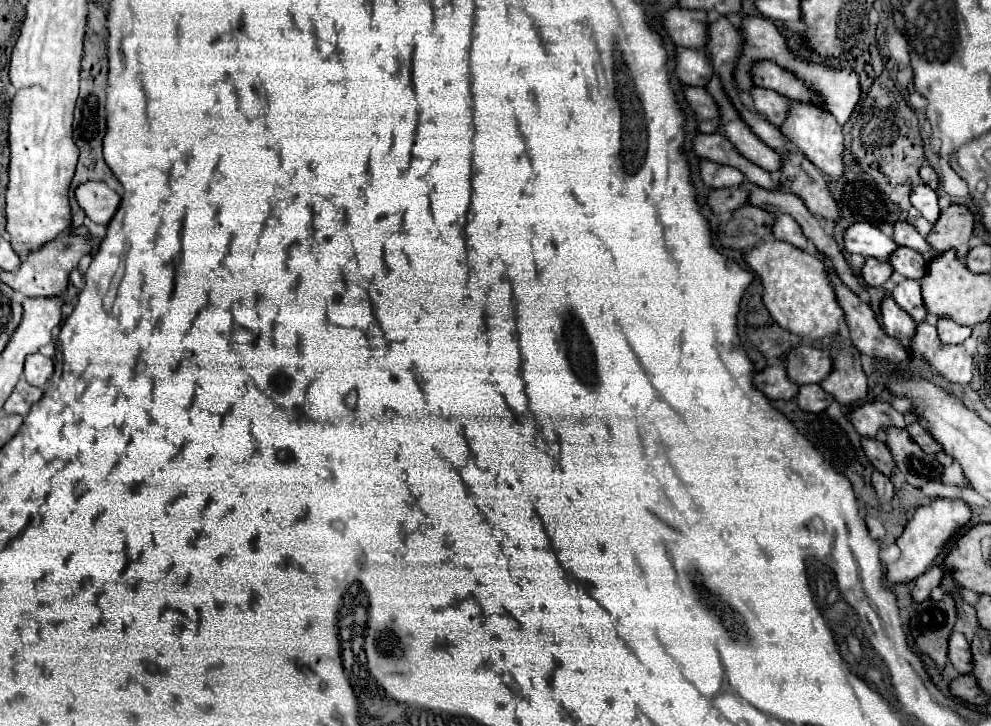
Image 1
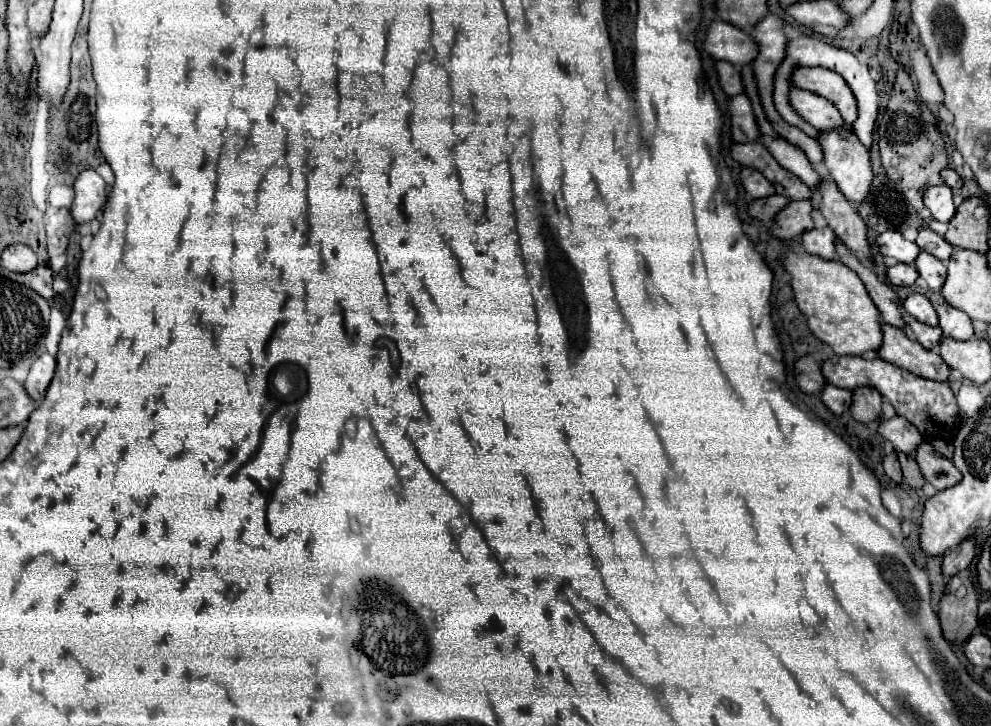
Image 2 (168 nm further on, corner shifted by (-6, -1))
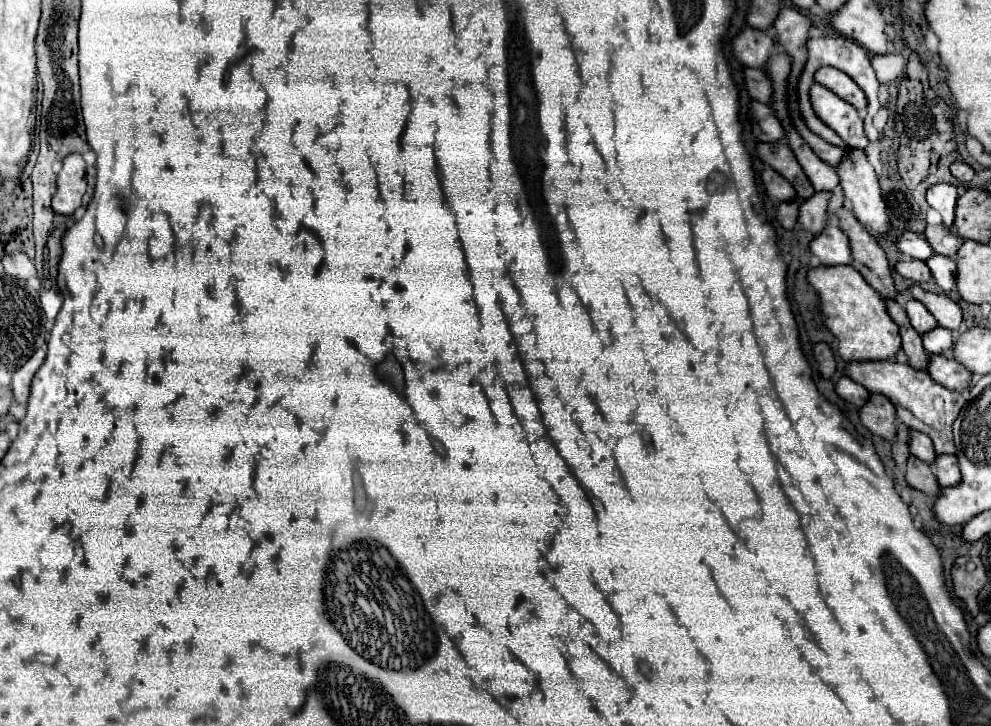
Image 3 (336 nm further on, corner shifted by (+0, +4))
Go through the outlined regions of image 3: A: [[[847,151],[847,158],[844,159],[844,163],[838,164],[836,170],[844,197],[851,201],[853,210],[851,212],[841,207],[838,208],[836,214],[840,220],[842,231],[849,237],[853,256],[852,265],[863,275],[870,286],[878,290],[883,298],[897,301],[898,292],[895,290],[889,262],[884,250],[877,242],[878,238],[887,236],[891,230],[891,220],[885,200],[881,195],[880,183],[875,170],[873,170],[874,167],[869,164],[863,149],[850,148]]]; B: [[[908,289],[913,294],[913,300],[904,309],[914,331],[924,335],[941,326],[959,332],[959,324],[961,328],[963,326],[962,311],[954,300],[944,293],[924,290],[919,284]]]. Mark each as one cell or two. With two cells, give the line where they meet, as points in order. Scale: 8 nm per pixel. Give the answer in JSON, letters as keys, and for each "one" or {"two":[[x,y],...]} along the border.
{"A":{"two":[[853,212],[856,219],[876,239]]},"B":{"two":[[913,299],[917,299],[936,318],[938,325]]}}

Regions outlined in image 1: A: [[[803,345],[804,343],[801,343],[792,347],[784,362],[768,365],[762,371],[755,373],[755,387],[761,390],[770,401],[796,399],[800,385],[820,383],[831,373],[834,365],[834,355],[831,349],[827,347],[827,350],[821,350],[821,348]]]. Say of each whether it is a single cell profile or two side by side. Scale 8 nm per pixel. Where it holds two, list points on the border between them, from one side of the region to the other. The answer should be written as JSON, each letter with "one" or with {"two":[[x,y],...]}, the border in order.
{"A":{"two":[[784,361],[786,374],[800,384]]}}

